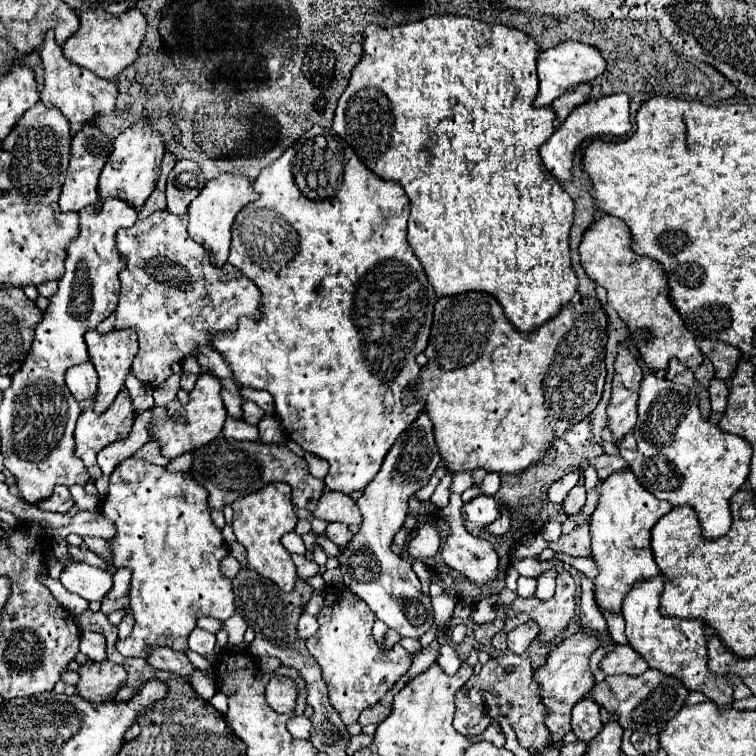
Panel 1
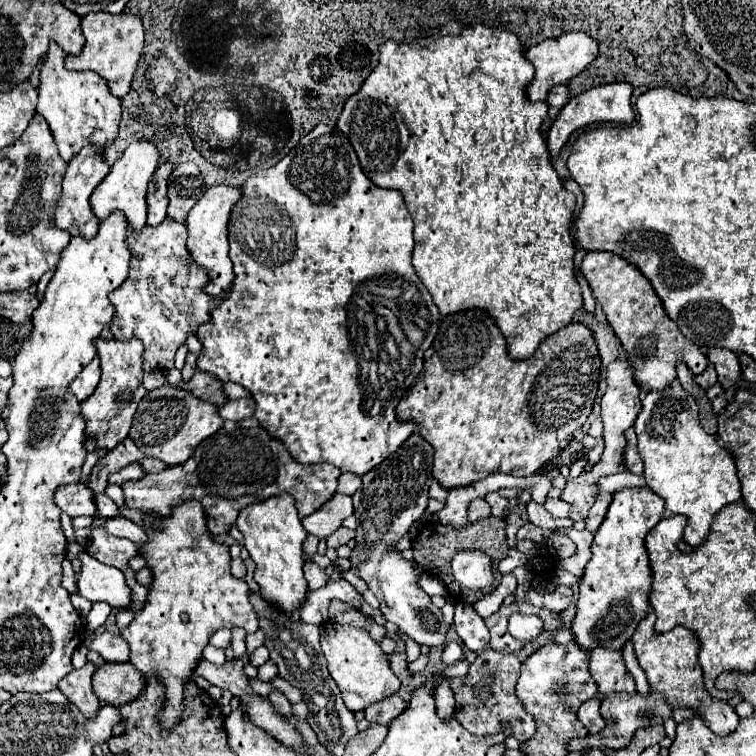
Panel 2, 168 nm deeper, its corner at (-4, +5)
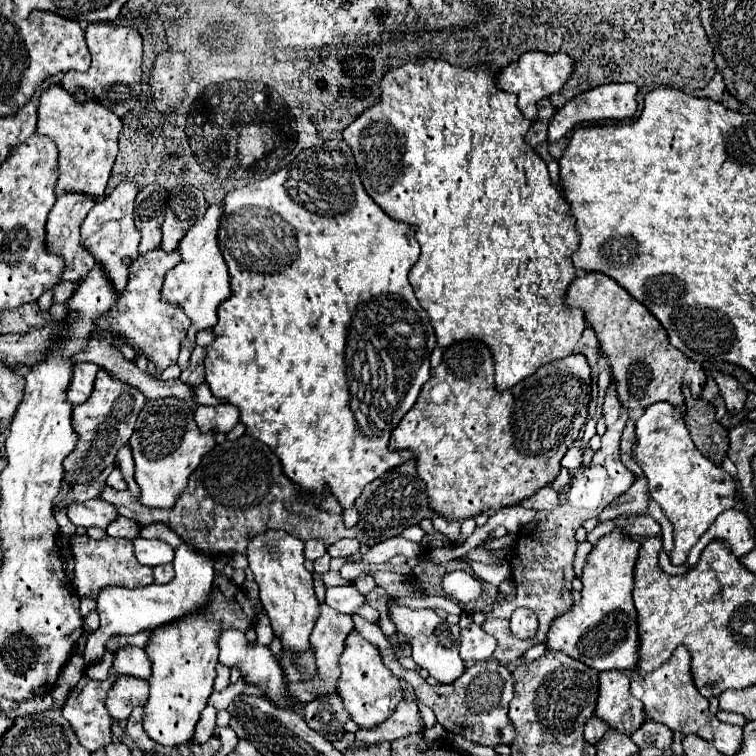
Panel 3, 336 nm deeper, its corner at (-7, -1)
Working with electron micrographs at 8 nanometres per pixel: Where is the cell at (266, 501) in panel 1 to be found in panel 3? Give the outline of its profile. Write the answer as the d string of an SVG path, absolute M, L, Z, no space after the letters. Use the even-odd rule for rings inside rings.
M266 531L264 535L254 535L246 549L250 569L254 571L254 579L260 587L260 599L266 609L266 615L270 619L270 625L274 633L282 639L282 645L290 651L306 651L308 649L308 637L314 629L314 623L320 615L318 611L318 599L314 595L314 581L312 573L304 567L304 541L296 539L294 535L288 535L286 531Z

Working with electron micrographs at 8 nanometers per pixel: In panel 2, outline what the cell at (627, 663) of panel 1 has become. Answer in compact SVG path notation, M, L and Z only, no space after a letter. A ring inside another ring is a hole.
M593 649L591 653L591 675L597 681L597 689L601 699L609 693L623 691L623 693L635 693L635 681L631 673L625 667L621 651L611 649Z

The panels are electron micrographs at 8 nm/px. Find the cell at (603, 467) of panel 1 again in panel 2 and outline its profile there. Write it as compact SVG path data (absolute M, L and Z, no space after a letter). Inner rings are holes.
M627 437L627 445L625 445L625 465L631 473L639 475L643 473L643 465L641 465L641 457L637 453L637 447L635 447L635 439L633 437Z

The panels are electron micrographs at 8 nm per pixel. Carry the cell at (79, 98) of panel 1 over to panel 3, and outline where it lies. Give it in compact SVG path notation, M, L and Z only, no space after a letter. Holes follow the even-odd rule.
M50 85L40 95L36 131L54 139L60 151L60 177L56 185L56 195L64 191L78 191L94 195L96 199L104 195L110 169L118 153L118 135L122 131L122 119L118 115L112 115L112 111L102 107L102 103L94 101L96 99L78 101L76 95L66 91L62 85Z

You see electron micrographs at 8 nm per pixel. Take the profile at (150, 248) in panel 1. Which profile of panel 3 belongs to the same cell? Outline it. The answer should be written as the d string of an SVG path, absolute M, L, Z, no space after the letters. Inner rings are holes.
M156 247L156 251L148 251L148 255L140 255L138 259L132 259L130 273L128 273L128 285L116 305L98 317L96 325L106 331L120 333L128 343L136 347L136 357L146 357L156 373L162 373L166 367L174 365L178 359L178 347L192 323L188 323L188 317L176 303L164 303L160 299L164 275L168 269L172 269L176 263L180 263L180 251L164 251L162 247Z

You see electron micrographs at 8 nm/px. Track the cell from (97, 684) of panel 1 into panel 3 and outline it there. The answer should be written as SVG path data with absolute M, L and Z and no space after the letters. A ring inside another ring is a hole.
M118 675L116 683L108 691L106 707L112 719L124 721L132 713L134 707L144 705L148 701L148 681L140 677Z

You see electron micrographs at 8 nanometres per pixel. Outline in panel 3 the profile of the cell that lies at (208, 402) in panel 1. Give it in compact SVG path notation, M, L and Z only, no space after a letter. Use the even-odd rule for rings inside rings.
M164 397L146 401L138 415L136 429L130 437L130 447L136 463L136 483L140 485L140 501L148 507L168 509L184 491L190 473L200 465L200 459L216 445L216 431L200 431L194 421L194 407L182 399Z

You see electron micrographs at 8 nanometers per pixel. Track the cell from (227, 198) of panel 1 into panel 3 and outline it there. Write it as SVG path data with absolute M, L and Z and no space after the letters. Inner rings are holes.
M214 203L214 205L208 207L206 215L202 219L198 219L190 227L190 231L184 235L184 239L178 245L178 249L182 253L182 261L176 267L172 267L166 273L166 279L164 279L162 299L170 301L170 303L182 305L184 313L192 321L190 329L188 329L188 335L186 335L186 338L181 343L180 357L176 361L180 369L188 367L190 353L194 349L194 337L196 337L196 333L216 325L216 319L218 319L216 311L218 311L220 303L232 295L228 265L224 263L224 257L220 255L220 245L218 245L218 235L216 235L216 231L220 229L220 215L224 215L222 203Z

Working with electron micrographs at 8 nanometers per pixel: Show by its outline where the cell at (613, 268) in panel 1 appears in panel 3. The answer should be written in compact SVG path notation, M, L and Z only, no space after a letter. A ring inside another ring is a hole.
M580 273L568 287L566 303L570 307L580 307L586 313L586 321L594 327L602 351L608 355L612 367L612 379L616 381L616 391L624 407L646 409L652 403L668 401L672 405L682 405L682 385L686 383L692 397L700 397L706 383L706 373L700 363L692 363L680 349L668 343L668 335L660 321L642 305L632 299L628 291L618 287L618 283L600 273Z

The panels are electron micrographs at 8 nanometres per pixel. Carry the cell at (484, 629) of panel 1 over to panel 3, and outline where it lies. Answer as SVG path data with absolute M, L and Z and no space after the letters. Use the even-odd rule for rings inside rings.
M612 383L606 389L602 417L606 419L608 429L602 437L602 447L592 457L592 465L574 469L570 487L560 493L560 505L552 511L538 511L534 521L524 525L518 533L518 543L512 549L514 559L510 563L512 579L516 583L516 597L506 597L506 601L502 605L498 605L490 611L488 619L482 625L482 629L486 633L490 633L492 637L496 637L496 641L498 641L498 647L492 657L504 665L520 659L524 655L524 651L528 651L536 643L544 643L552 621L572 609L570 591L572 591L572 579L576 577L574 569L572 569L572 559L576 553L574 533L578 527L582 527L582 523L586 519L596 517L608 503L612 503L618 495L622 495L636 479L634 473L630 469L626 469L624 463L620 461L620 437L622 437L624 425L630 415L628 415L628 409L620 403L620 399L616 399L616 387L612 387ZM518 607L528 607L536 613L540 627L538 627L538 633L534 639L528 639L528 641L516 639L510 633L508 621L510 621L510 615Z

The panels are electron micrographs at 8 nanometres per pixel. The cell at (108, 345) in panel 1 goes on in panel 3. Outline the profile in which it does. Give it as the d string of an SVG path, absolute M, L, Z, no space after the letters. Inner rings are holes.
M100 369L90 399L84 405L74 407L72 411L72 427L80 435L80 441L78 447L64 461L64 469L66 469L64 481L72 485L88 483L96 479L108 465L112 465L116 453L128 443L134 431L136 415L144 407L144 403L146 397L138 389L130 387L124 381L114 379L106 369Z

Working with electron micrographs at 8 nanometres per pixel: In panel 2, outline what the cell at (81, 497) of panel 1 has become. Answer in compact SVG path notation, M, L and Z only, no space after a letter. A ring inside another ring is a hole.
M105 493L103 495L95 495L95 503L97 503L97 511L99 511L101 517L105 517L105 519L119 517L119 509L117 509L115 501L109 499Z

